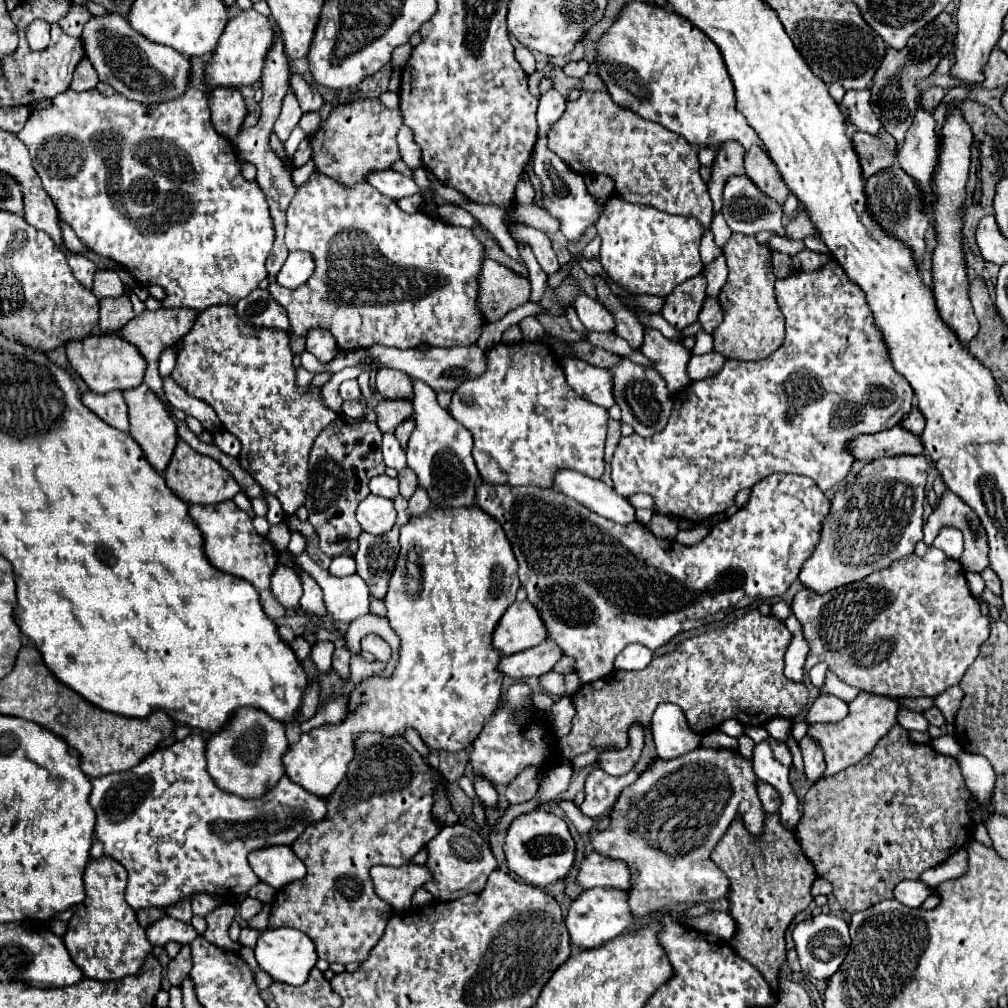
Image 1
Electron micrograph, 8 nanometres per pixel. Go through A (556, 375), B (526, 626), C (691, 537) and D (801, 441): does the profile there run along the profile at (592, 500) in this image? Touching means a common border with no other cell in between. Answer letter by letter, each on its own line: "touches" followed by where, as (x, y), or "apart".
A: touches (574, 470)
B: apart
C: apart
D: touches (618, 493)

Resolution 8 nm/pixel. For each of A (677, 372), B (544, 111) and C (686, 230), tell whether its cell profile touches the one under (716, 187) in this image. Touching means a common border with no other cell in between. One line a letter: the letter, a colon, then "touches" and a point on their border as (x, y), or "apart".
A: apart
B: apart
C: apart

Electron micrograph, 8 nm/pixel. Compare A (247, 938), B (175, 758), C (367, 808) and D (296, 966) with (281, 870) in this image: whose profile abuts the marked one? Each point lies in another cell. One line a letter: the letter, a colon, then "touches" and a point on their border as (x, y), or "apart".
A: apart
B: touches (262, 848)
C: touches (302, 862)
D: apart

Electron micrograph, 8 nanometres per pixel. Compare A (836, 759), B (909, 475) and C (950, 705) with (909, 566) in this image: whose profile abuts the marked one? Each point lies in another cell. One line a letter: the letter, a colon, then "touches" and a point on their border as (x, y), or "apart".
A: touches (880, 694)
B: touches (857, 580)
C: touches (945, 690)

